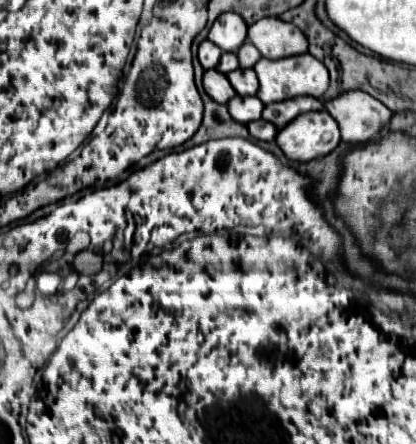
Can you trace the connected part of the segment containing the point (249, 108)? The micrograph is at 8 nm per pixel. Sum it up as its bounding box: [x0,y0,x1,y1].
[227,95,265,125]

